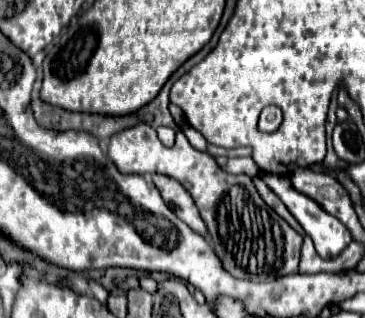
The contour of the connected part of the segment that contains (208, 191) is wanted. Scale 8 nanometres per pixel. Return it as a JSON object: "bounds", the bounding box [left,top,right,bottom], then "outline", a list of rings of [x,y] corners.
{"bounds":[108,123,302,281],"outline":[[[140,123],[128,127],[110,137],[108,157],[122,173],[164,173],[180,181],[200,209],[210,233],[210,243],[232,277],[248,281],[274,281],[298,271],[302,235],[284,223],[284,219],[280,219],[280,215],[276,215],[276,211],[260,199],[248,175],[228,175],[226,171],[220,171],[214,157],[194,149],[180,129],[176,129],[174,147],[168,149],[160,143],[150,125]]]}

